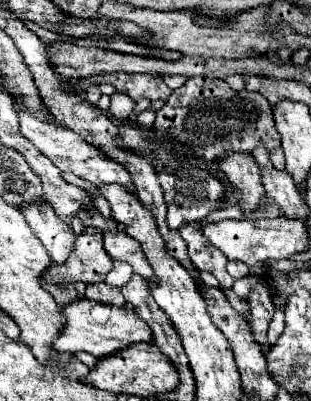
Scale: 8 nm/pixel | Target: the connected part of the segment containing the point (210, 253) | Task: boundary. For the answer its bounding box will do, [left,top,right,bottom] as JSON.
[180,223,234,289]

